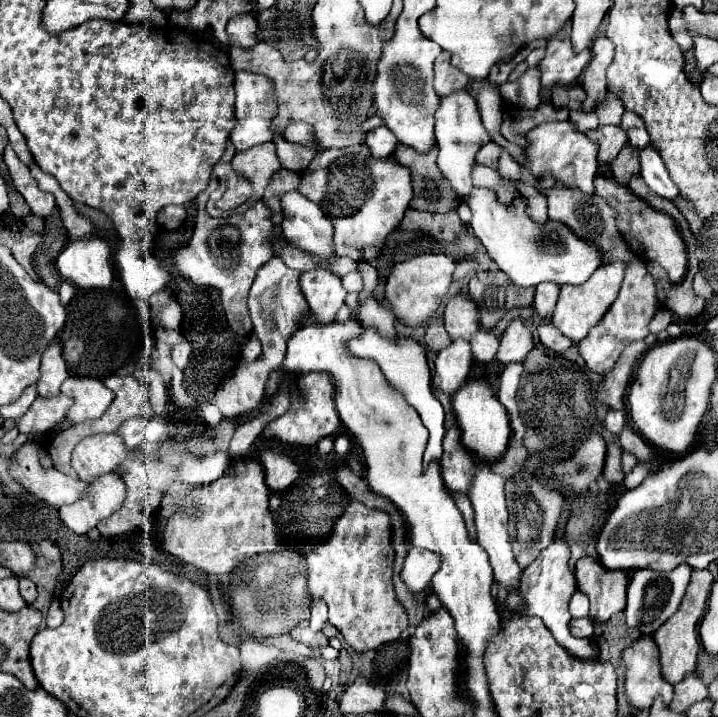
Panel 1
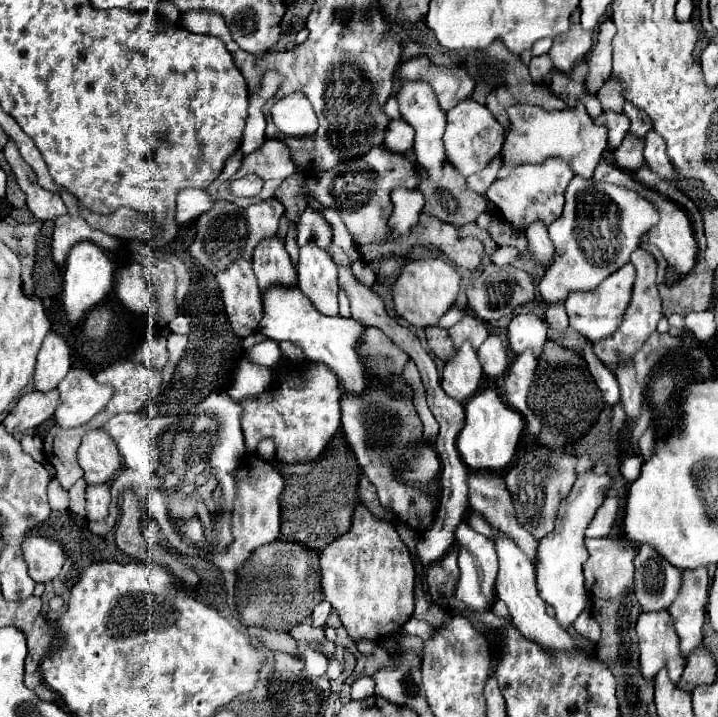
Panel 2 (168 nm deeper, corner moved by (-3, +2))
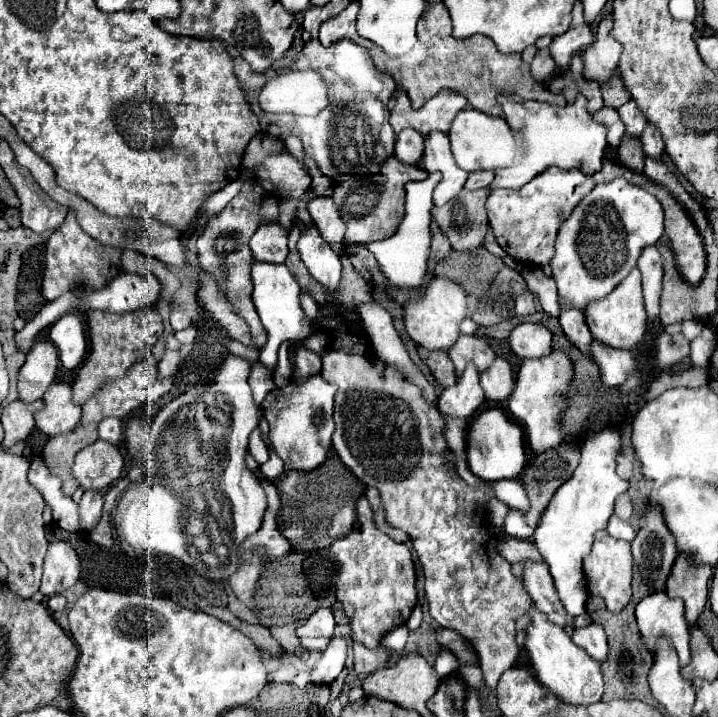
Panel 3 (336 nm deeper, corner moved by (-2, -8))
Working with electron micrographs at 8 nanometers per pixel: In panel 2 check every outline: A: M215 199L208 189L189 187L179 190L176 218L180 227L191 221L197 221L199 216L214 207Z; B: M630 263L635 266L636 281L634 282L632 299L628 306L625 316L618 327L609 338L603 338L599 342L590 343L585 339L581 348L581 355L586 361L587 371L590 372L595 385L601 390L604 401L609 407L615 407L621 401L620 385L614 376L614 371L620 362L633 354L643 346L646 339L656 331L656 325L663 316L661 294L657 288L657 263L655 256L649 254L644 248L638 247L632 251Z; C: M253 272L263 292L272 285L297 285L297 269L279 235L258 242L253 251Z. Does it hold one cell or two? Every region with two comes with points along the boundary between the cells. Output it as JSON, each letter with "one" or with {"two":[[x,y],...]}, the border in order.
{"A":"one","B":{"two":[[593,343],[593,352],[613,373]]},"C":"one"}

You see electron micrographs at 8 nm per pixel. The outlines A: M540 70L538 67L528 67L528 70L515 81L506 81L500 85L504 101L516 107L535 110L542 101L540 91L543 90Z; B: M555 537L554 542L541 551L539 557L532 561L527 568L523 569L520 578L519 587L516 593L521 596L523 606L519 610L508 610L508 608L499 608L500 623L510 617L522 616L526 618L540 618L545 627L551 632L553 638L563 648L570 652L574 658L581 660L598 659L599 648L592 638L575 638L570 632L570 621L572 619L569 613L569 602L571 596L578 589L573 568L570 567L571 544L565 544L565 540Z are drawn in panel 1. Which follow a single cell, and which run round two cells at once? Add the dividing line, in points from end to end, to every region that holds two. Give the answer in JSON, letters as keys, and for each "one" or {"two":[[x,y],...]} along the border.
{"A":"one","B":"one"}

